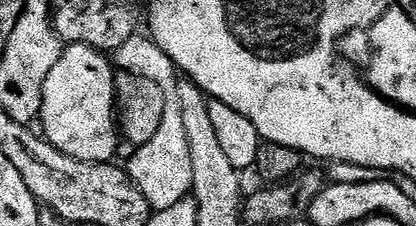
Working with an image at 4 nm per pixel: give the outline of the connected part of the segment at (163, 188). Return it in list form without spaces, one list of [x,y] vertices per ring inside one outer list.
[[[137,34],[130,38],[130,42],[122,42],[122,46],[116,49],[114,64],[120,72],[129,72],[158,82],[158,86],[162,86],[166,94],[166,114],[162,118],[162,126],[158,126],[158,134],[154,134],[152,143],[143,145],[144,156],[136,156],[126,164],[126,171],[154,210],[174,206],[185,199],[192,190],[190,142],[186,134],[184,115],[180,109],[176,63],[156,45],[151,35]]]

